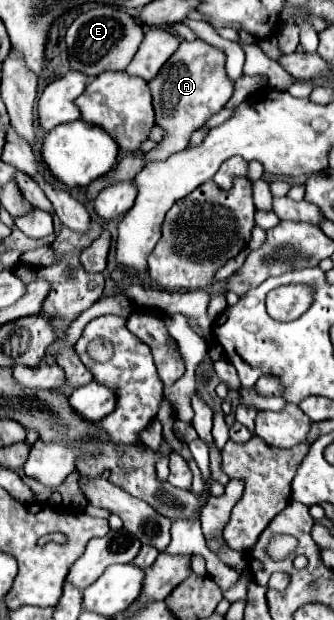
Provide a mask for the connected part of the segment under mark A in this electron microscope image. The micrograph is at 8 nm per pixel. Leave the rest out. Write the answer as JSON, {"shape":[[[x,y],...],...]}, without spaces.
{"shape":[[[197,39],[197,41],[183,41],[179,45],[179,49],[161,67],[157,77],[149,81],[149,89],[151,89],[151,95],[153,95],[155,123],[165,131],[163,141],[159,141],[157,147],[151,149],[149,153],[139,153],[139,155],[129,153],[129,155],[125,155],[109,175],[105,175],[105,177],[101,177],[101,179],[97,179],[89,185],[89,199],[95,199],[97,193],[103,187],[107,187],[109,183],[121,181],[121,179],[133,179],[147,163],[167,159],[169,155],[187,147],[191,133],[195,129],[203,127],[205,121],[209,121],[215,113],[219,113],[227,105],[227,101],[233,95],[233,81],[225,73],[223,51],[211,47],[209,43],[205,43],[201,39]]]}

